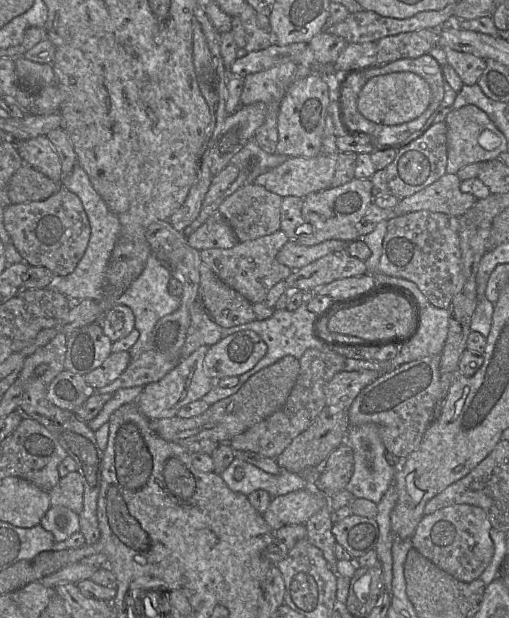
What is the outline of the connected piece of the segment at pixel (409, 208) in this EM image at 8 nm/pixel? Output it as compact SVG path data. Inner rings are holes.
M446 173L434 183L398 201L392 208L396 216L426 210L459 218L477 199L460 190L461 181L456 174Z

